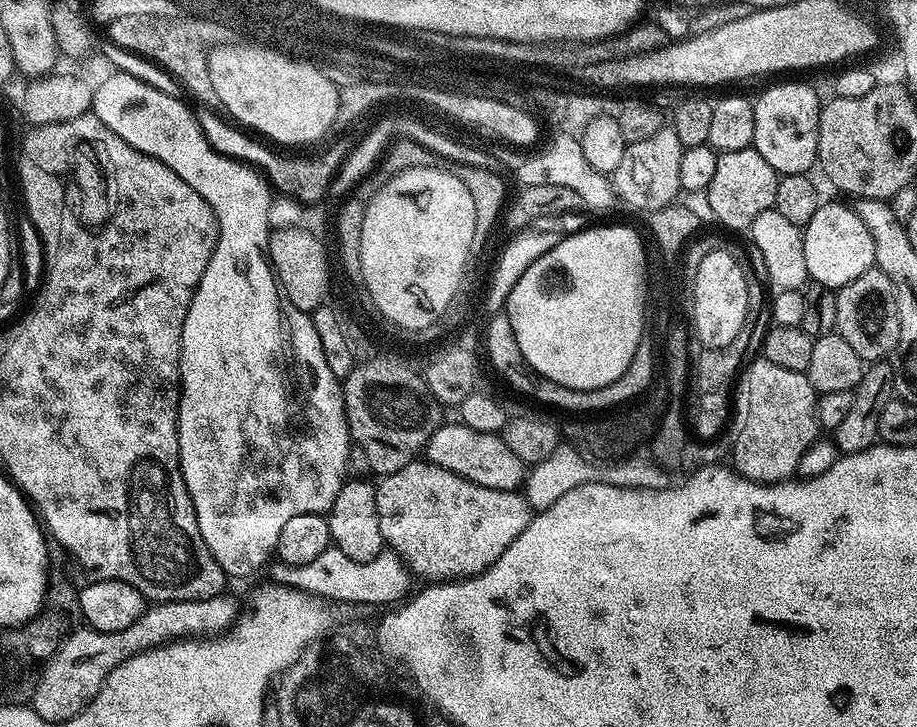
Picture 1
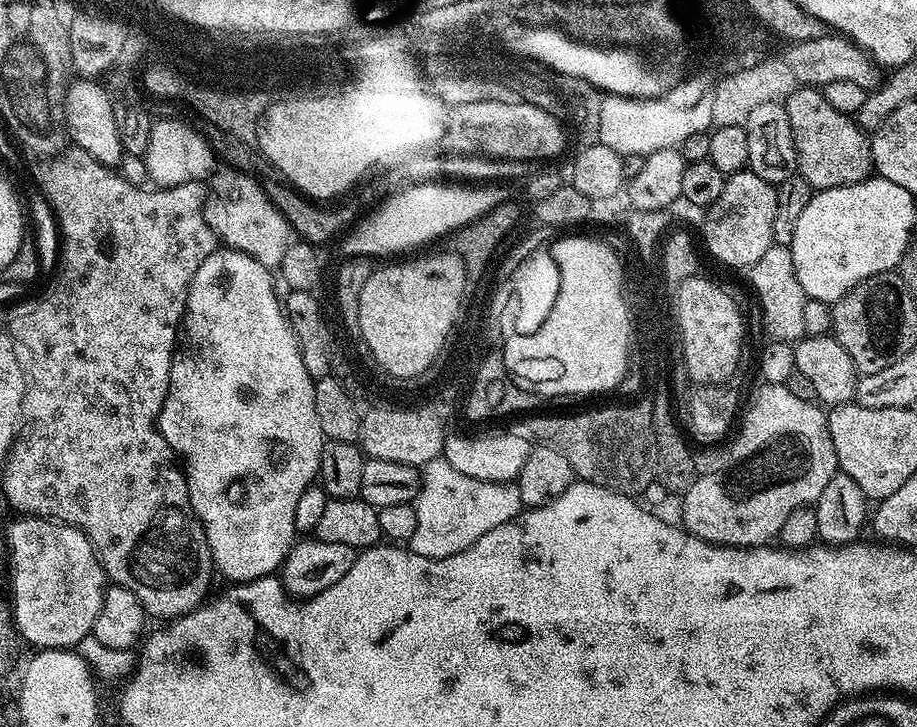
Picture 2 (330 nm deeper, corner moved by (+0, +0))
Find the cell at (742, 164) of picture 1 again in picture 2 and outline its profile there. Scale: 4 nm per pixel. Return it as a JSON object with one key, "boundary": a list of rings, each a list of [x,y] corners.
{"boundary":[[[751,170],[731,173],[724,181],[722,194],[718,194],[718,202],[707,208],[702,225],[704,244],[709,254],[728,268],[751,269],[752,264],[758,262],[758,258],[762,258],[774,243],[775,205],[775,187],[758,178],[758,174]]]}

